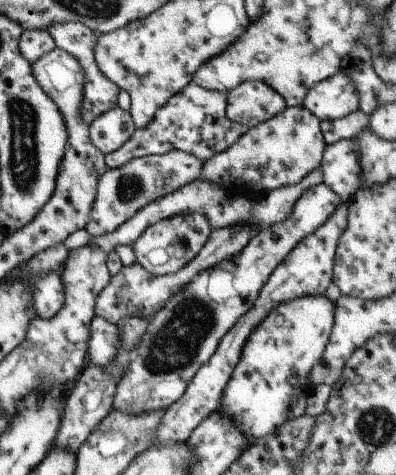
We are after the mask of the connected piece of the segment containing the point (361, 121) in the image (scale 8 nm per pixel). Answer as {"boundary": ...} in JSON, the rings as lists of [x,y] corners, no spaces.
{"boundary":[[[358,110],[336,120],[323,120],[320,126],[324,142],[336,144],[340,140],[356,138],[362,130],[369,128],[369,115]]]}

